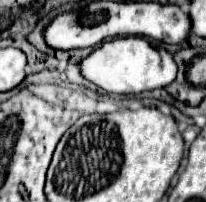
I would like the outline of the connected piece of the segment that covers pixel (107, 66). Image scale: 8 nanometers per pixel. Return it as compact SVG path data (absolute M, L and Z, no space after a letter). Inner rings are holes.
M115 37L101 43L87 59L81 61L81 73L87 81L95 83L107 93L115 95L137 95L167 87L177 77L177 63L165 49L155 49L143 37Z

